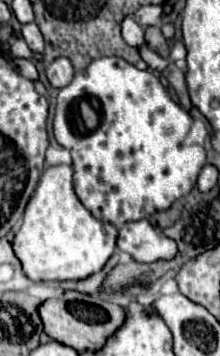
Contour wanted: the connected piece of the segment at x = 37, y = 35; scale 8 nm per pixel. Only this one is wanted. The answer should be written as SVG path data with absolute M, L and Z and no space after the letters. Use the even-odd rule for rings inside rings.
M26 22L26 24L22 24L20 32L22 32L22 36L24 36L24 40L26 40L26 44L30 46L32 52L42 52L42 50L44 50L42 32L40 32L40 28L36 26L36 22Z

